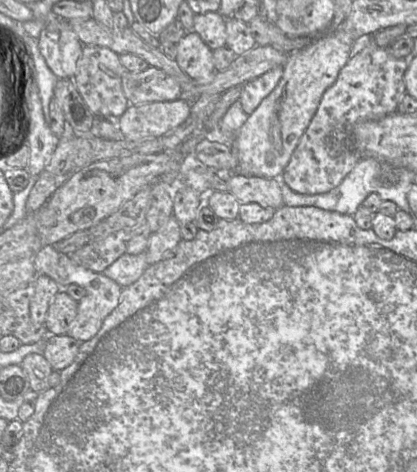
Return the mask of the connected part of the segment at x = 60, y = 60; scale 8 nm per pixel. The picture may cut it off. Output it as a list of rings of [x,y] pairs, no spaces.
[[[53,16],[38,37],[38,47],[49,69],[57,78],[72,78],[83,44],[70,22]]]

